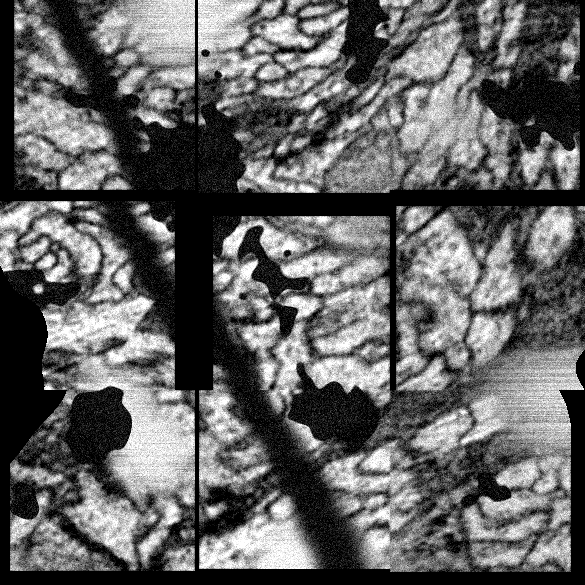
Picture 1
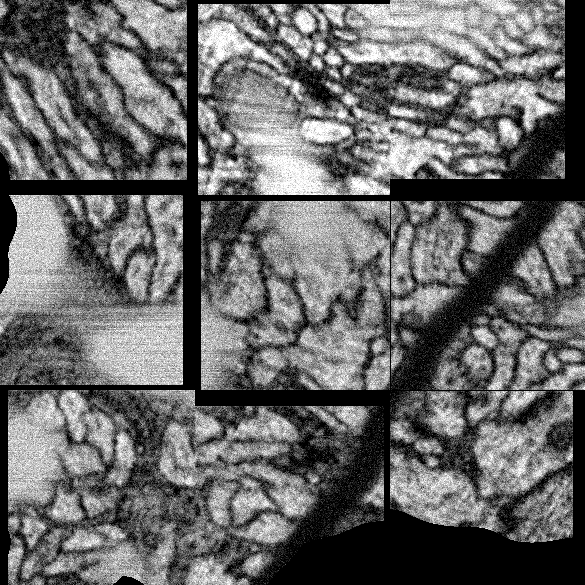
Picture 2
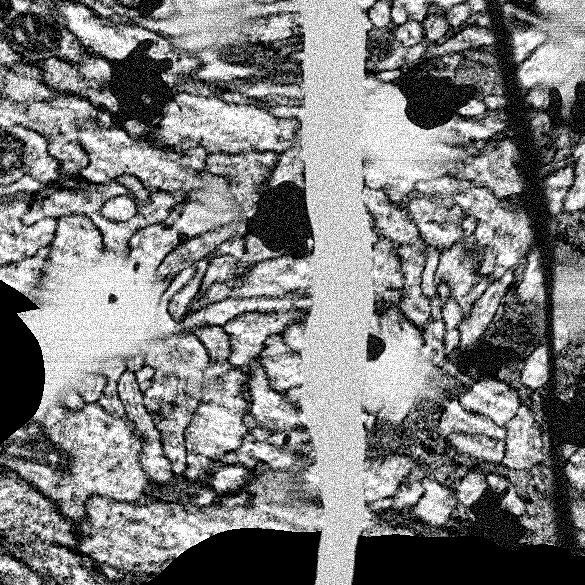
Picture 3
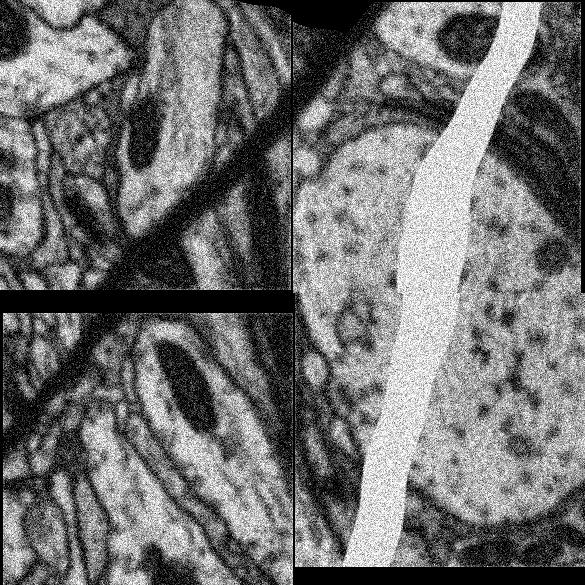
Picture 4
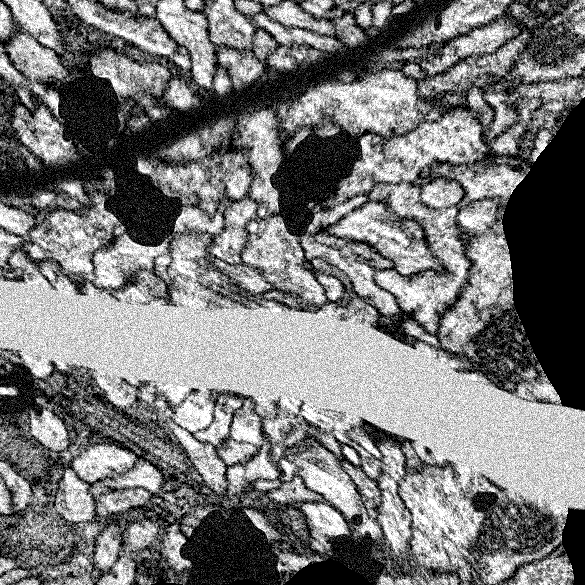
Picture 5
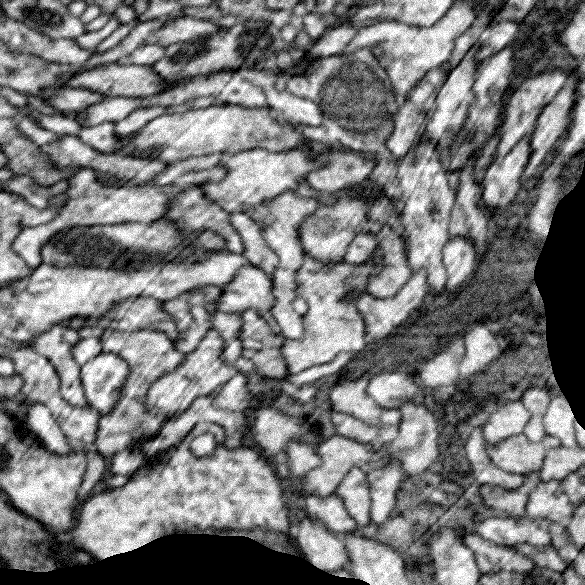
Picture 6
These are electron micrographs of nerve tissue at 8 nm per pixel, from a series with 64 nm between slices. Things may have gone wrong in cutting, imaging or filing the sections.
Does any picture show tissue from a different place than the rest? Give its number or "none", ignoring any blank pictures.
4

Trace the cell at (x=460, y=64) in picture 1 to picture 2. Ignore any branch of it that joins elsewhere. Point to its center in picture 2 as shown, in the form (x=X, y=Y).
(x=176, y=34)

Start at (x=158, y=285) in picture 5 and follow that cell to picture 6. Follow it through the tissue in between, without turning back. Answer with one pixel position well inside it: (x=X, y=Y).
(x=384, y=284)

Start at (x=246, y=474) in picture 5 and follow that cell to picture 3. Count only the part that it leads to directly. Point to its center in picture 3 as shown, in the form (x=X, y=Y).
(x=272, y=414)

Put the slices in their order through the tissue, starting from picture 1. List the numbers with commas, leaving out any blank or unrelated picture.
1, 6, 2, 3, 5

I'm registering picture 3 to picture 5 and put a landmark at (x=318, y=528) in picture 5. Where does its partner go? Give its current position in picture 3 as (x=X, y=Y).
(x=245, y=490)

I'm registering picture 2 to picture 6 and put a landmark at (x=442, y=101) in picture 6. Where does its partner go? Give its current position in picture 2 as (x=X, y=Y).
(x=136, y=75)

